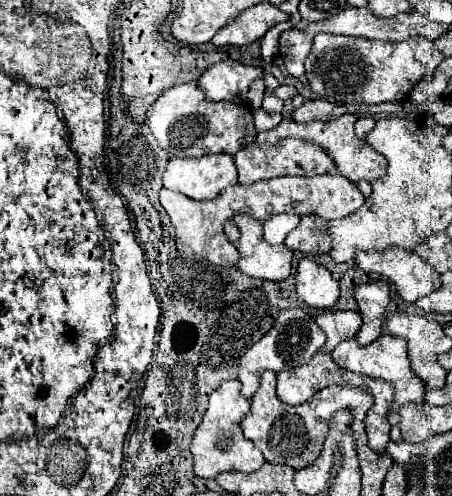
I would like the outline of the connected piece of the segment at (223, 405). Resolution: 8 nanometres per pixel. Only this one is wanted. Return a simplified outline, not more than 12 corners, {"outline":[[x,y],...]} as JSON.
{"outline":[[223,382],[195,430],[195,476],[255,472],[261,450],[239,424],[251,404]]}

